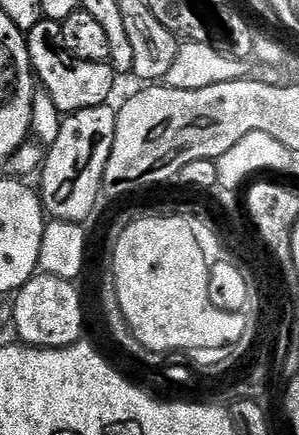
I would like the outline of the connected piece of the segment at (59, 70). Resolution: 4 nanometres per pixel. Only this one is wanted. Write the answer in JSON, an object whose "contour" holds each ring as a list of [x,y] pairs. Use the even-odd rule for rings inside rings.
{"contour":[[[44,18],[27,33],[29,41],[29,60],[33,64],[36,79],[45,87],[49,100],[61,114],[82,112],[88,108],[108,105],[113,92],[115,73],[112,63],[87,62],[72,56],[61,44],[61,26],[56,20]]]}

